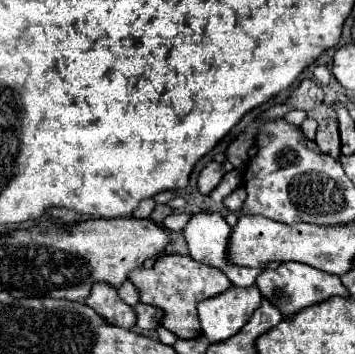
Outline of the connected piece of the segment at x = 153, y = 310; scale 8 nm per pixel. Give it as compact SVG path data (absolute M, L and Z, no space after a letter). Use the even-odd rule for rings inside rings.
M137 303L135 311L137 311L137 327L141 327L141 329L157 329L161 325L163 313L157 307Z

